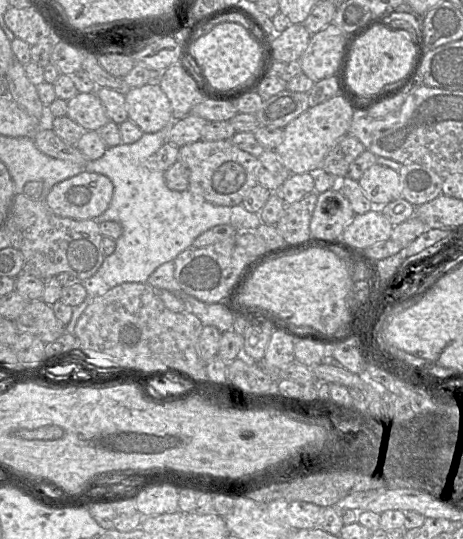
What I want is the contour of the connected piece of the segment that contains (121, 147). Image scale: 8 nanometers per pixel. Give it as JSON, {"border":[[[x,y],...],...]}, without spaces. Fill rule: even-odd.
{"border":[[[167,124],[157,132],[143,133],[141,138],[134,143],[120,143],[113,147],[107,147],[100,158],[87,162],[85,171],[107,176],[114,186],[114,193],[109,207],[103,214],[92,220],[98,225],[105,221],[117,222],[122,226],[123,233],[115,241],[115,251],[110,256],[104,258],[98,271],[92,277],[80,281],[86,290],[87,296],[79,306],[73,307],[71,320],[65,326],[66,333],[75,335],[75,327],[79,318],[95,298],[126,282],[147,283],[150,275],[158,267],[166,262],[174,261],[180,253],[190,248],[196,238],[207,230],[218,225],[230,225],[237,231],[255,231],[262,223],[259,214],[248,212],[241,204],[236,206],[219,206],[209,203],[201,197],[197,197],[197,195],[192,194],[189,190],[179,192],[167,187],[164,179],[165,171],[161,171],[156,163],[156,152],[168,141],[168,134],[171,129],[172,124]]]}

